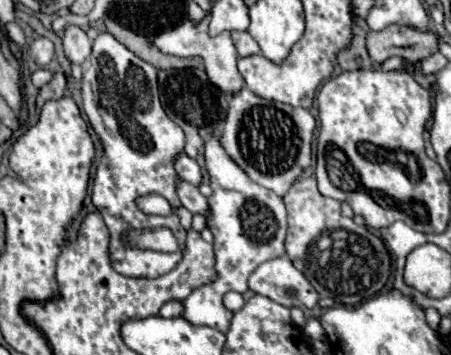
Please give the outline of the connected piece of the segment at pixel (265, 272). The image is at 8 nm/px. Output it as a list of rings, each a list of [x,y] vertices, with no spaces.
[[[286,255],[262,263],[250,275],[248,285],[254,293],[264,295],[284,307],[312,309],[318,303],[318,293]]]

